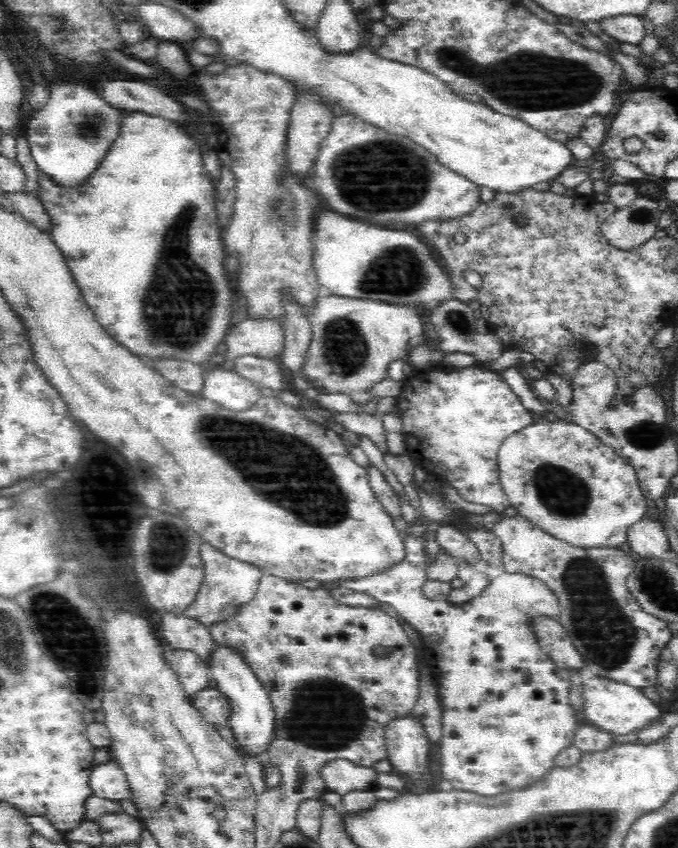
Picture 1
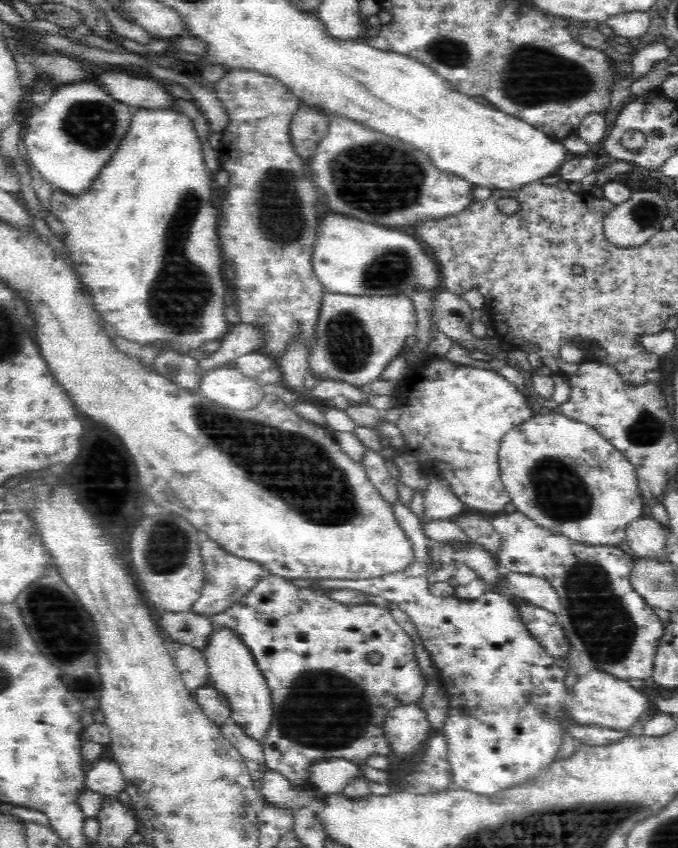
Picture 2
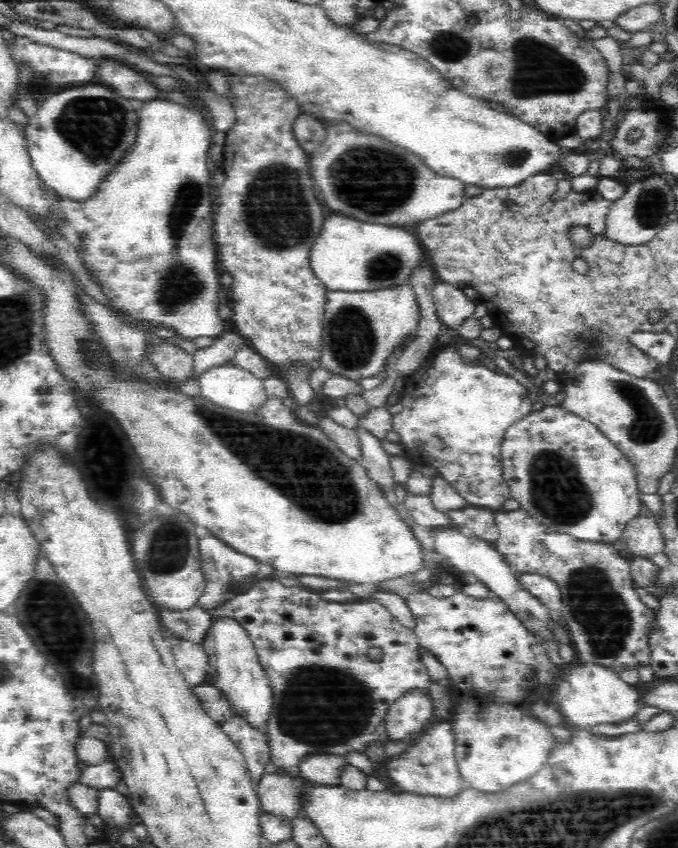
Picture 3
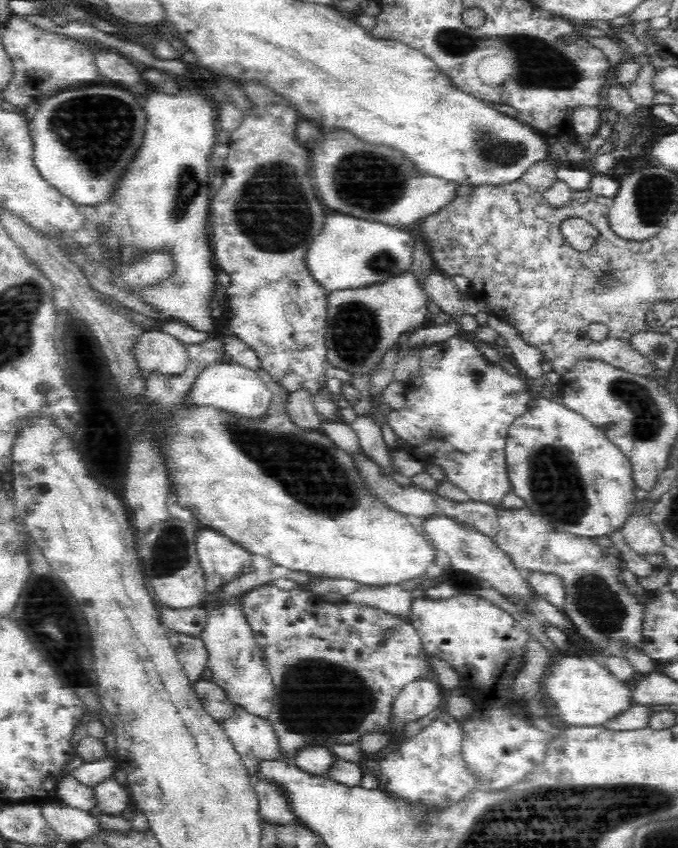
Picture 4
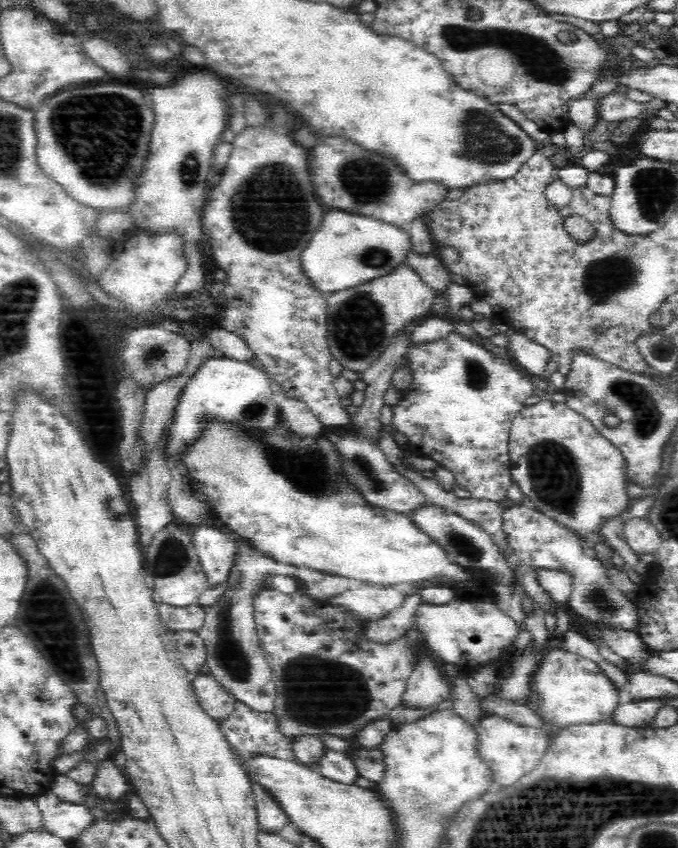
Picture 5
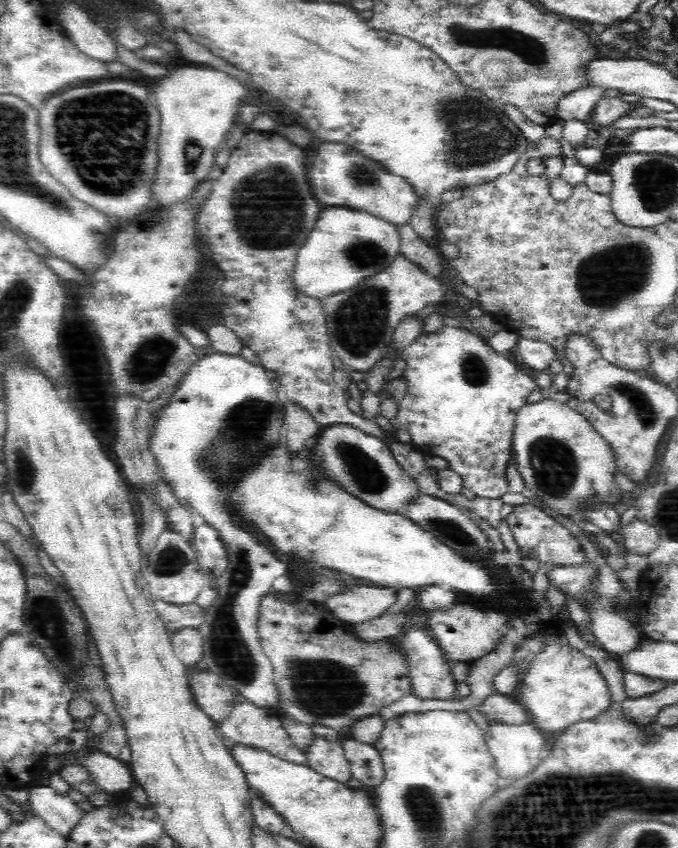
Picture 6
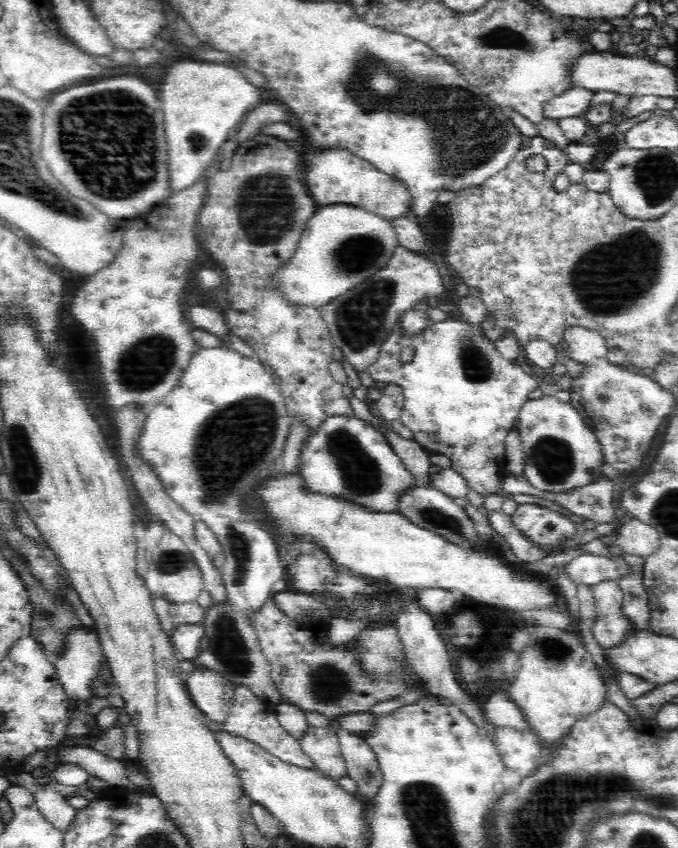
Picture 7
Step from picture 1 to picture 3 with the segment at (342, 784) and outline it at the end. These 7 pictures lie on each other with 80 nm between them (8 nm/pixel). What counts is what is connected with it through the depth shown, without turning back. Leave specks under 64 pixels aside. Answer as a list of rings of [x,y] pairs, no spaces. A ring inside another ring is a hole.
[[[338,755],[309,756],[300,766],[300,780],[322,787],[340,787],[342,773],[350,766],[346,758]]]

